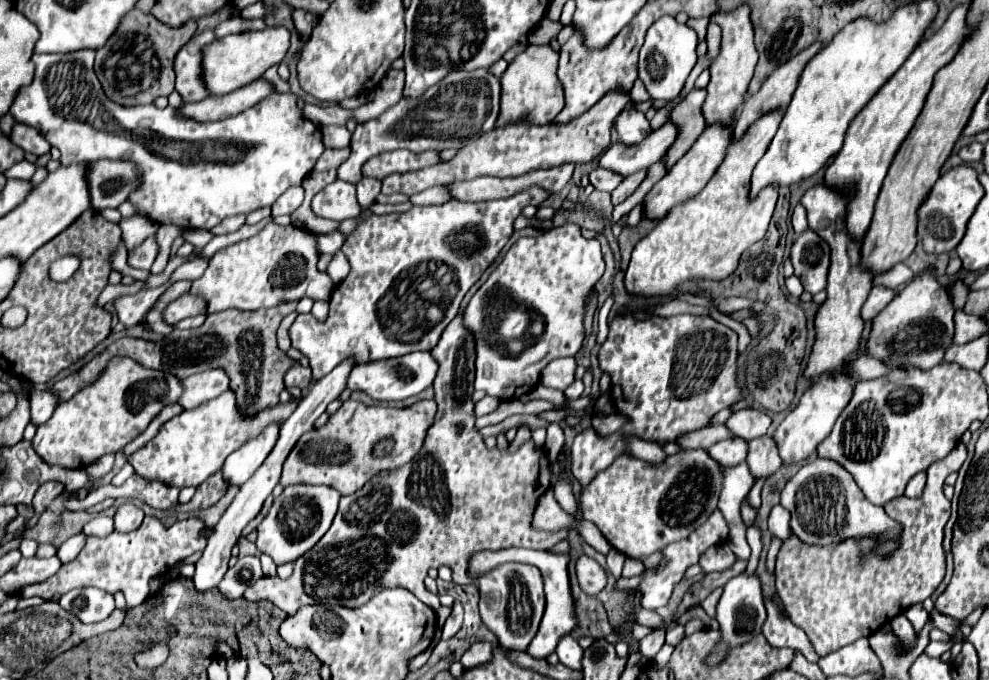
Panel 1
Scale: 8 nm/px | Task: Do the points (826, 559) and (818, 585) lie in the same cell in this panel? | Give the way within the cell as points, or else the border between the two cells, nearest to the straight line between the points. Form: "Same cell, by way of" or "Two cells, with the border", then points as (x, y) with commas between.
Same cell, by way of (817, 580)

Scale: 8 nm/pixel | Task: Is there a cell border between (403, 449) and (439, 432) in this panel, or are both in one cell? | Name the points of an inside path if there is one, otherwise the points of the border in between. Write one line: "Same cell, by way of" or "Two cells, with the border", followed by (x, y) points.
Two cells, with the border (363, 486), (374, 475), (382, 471), (399, 469), (401, 466), (406, 465), (420, 452), (425, 434), (432, 426), (436, 416), (437, 405), (434, 400)

